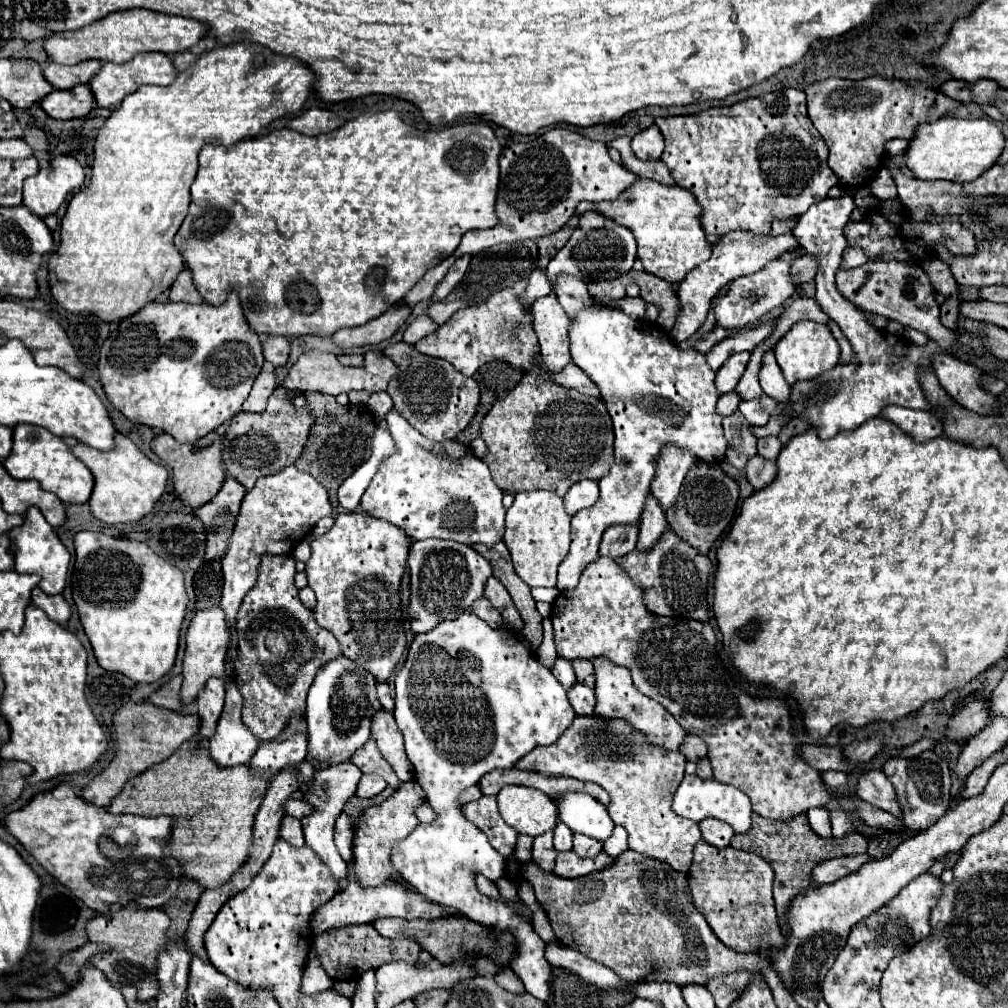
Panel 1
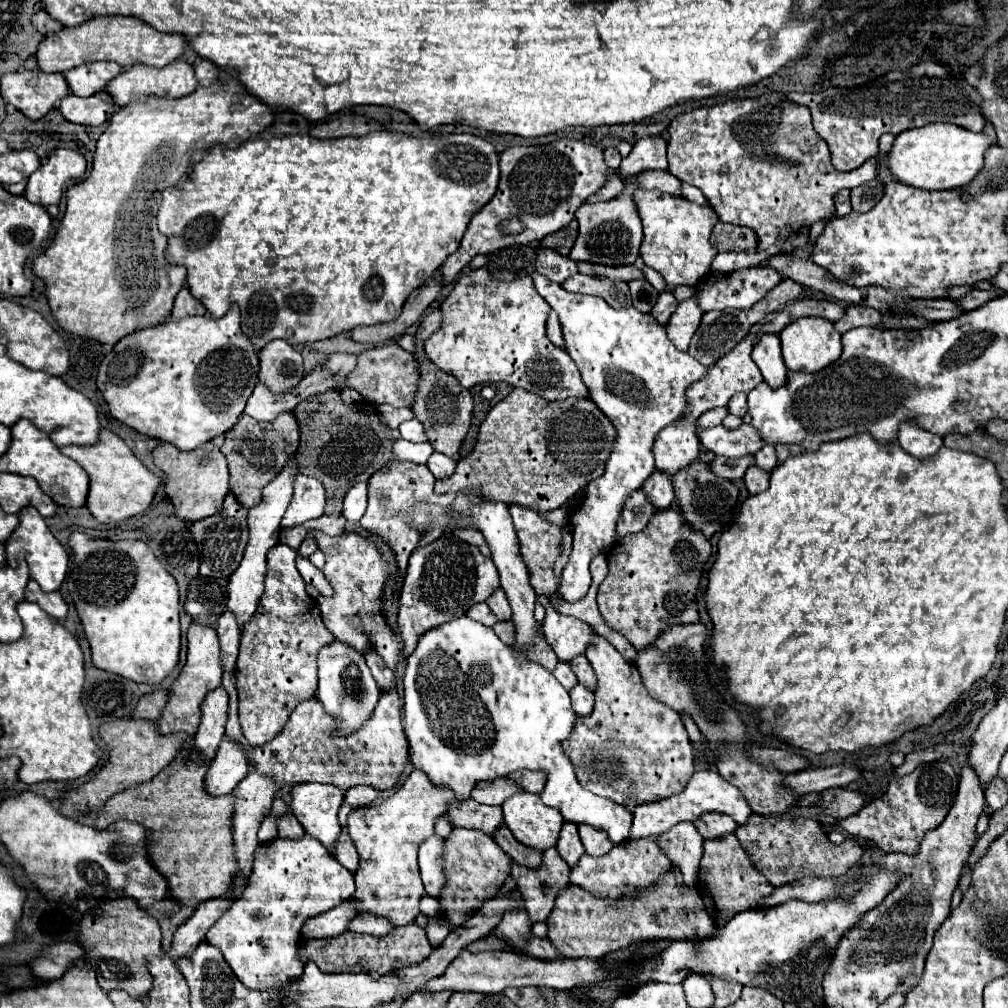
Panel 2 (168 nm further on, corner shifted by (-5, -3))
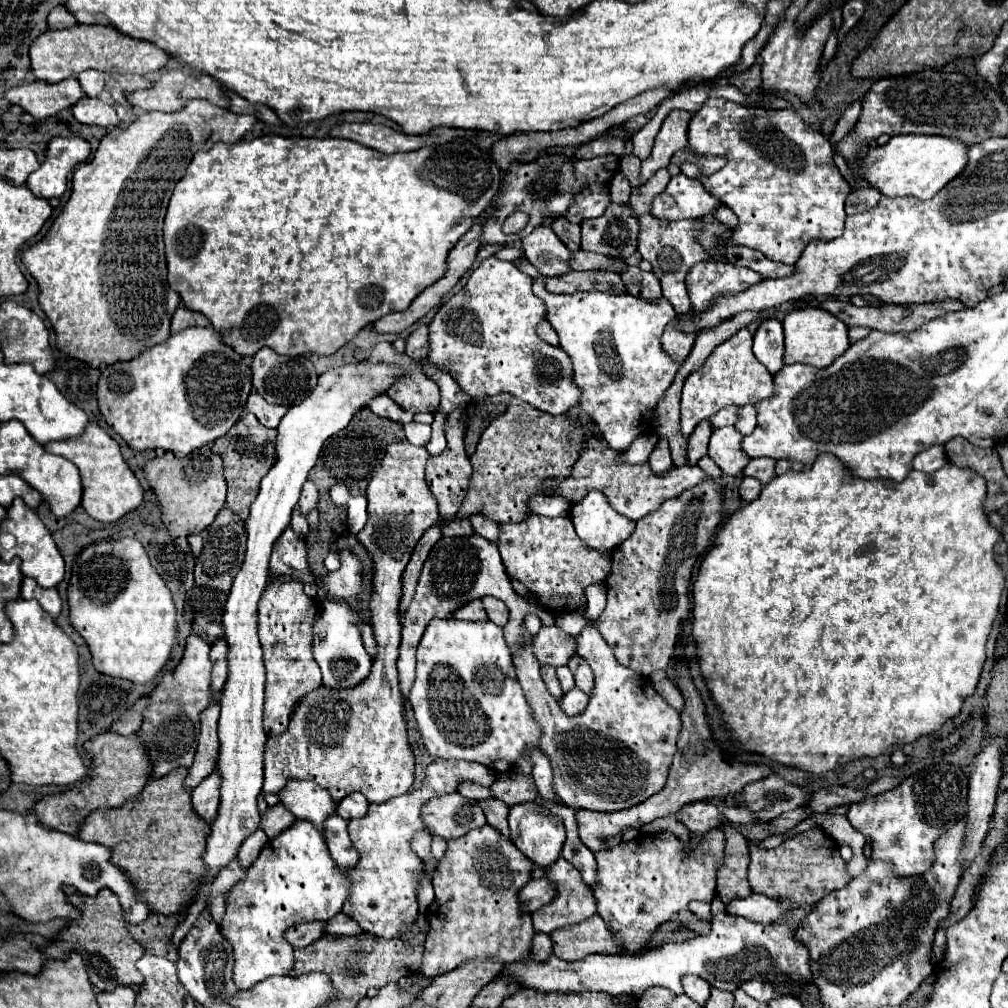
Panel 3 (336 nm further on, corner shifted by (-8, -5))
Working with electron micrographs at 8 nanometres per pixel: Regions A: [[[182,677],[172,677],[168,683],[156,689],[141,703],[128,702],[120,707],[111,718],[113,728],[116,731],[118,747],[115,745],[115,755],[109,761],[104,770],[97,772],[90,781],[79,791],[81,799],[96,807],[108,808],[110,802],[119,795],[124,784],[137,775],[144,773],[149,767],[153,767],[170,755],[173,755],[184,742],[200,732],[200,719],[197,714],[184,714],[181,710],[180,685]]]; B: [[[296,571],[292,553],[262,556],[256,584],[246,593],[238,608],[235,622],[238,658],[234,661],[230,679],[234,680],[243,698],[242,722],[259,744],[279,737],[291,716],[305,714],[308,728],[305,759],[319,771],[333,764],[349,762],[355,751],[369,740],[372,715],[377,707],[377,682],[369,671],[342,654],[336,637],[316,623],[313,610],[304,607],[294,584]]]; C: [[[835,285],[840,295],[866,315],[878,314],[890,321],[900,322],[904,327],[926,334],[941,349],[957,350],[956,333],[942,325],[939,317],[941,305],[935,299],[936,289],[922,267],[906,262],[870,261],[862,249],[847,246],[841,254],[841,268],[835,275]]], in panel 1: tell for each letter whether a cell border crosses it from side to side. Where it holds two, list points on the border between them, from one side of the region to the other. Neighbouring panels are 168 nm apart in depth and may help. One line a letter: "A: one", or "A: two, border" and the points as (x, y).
A: two, border (146, 700), (157, 706), (179, 711)
B: two, border (341, 654), (331, 658), (315, 673), (306, 694), (304, 712)
C: two, border (869, 260), (854, 268), (841, 268)

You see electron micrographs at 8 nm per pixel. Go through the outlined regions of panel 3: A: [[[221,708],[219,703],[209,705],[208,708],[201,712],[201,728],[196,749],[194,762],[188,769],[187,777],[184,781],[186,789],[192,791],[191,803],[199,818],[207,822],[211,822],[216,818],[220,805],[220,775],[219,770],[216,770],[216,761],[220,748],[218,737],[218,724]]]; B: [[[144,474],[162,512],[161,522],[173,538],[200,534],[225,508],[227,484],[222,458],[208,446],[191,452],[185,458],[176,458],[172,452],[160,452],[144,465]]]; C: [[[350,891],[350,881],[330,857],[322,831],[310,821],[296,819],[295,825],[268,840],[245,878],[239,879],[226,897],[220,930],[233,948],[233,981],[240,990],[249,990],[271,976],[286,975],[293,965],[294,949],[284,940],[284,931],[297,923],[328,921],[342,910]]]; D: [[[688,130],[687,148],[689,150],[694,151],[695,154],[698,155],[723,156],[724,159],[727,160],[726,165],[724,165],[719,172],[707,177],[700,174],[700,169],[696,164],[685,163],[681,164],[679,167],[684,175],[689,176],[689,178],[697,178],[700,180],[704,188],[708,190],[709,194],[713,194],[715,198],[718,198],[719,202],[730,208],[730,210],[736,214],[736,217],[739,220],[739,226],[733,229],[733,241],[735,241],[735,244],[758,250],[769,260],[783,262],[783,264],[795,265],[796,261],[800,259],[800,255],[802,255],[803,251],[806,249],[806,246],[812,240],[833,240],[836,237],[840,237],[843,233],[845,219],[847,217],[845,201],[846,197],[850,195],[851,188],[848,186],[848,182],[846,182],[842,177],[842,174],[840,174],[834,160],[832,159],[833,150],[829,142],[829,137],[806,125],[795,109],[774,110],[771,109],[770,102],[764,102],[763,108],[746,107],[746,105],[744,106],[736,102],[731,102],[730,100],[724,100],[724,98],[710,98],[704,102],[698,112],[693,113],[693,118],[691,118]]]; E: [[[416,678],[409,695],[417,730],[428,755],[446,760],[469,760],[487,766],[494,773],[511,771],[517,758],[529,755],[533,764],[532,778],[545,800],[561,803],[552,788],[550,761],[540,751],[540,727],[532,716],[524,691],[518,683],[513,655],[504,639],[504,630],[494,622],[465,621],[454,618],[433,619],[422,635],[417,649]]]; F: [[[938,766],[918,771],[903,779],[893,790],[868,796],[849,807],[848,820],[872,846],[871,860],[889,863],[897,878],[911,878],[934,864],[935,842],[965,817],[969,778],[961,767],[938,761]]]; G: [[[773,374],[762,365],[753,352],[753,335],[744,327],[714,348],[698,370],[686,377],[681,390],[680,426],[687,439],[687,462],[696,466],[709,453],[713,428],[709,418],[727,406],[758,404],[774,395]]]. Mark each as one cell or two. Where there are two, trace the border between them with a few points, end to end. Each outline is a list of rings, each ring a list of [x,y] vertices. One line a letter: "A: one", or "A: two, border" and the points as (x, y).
A: two, border (214, 768), (203, 779), (192, 791)
B: one
C: one
D: one
E: one
F: one
G: two, border (708, 419), (700, 421), (687, 438)

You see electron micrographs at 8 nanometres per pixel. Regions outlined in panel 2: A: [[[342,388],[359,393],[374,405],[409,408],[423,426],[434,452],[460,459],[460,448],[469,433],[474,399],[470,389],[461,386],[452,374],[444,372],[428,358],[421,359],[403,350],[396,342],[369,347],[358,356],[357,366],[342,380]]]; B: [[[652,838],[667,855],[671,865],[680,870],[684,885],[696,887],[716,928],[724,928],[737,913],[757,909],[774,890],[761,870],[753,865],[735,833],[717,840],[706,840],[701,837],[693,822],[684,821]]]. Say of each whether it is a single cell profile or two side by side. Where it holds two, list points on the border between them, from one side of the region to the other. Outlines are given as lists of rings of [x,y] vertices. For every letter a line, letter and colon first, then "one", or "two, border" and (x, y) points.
A: two, border (415, 356), (418, 380), (415, 395), (410, 406)
B: two, border (704, 839), (699, 863), (696, 886)

